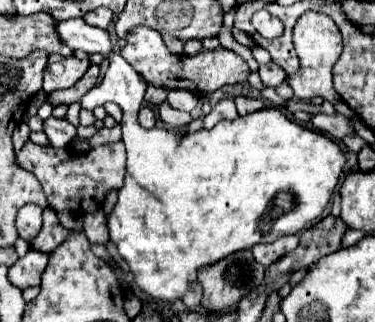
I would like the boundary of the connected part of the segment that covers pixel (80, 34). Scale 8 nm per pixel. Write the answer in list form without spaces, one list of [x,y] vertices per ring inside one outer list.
[[[71,18],[71,20],[61,20],[55,24],[55,30],[61,38],[61,42],[71,48],[72,51],[82,50],[87,54],[101,54],[103,58],[109,60],[109,68],[105,72],[102,81],[93,86],[81,100],[81,108],[87,110],[93,110],[97,106],[103,106],[105,102],[115,102],[123,108],[123,120],[121,120],[121,126],[123,126],[123,142],[127,146],[127,174],[125,174],[125,184],[123,188],[119,188],[119,198],[117,198],[117,204],[113,206],[111,214],[107,216],[107,228],[109,228],[109,236],[111,236],[111,242],[115,244],[117,252],[121,254],[121,258],[127,262],[129,270],[133,272],[135,276],[135,286],[147,296],[147,298],[153,298],[155,302],[175,302],[175,300],[181,300],[187,290],[197,282],[197,272],[199,268],[205,268],[209,264],[215,264],[219,262],[219,258],[225,258],[227,254],[233,254],[233,252],[239,252],[239,250],[247,250],[259,242],[275,242],[279,236],[285,236],[285,234],[297,234],[301,230],[307,230],[311,224],[315,224],[315,220],[323,214],[327,202],[331,200],[331,194],[345,170],[345,154],[343,150],[339,148],[339,144],[335,144],[333,140],[325,138],[323,134],[315,132],[315,130],[309,130],[309,128],[303,128],[295,122],[291,122],[283,112],[279,112],[279,108],[275,106],[265,106],[263,110],[255,112],[255,114],[249,114],[249,116],[239,116],[235,120],[223,120],[219,122],[215,128],[207,130],[207,128],[201,128],[197,132],[191,132],[191,134],[177,134],[175,130],[167,130],[167,128],[141,128],[137,124],[137,110],[139,106],[144,102],[145,88],[147,88],[147,82],[121,58],[121,54],[117,54],[113,50],[113,44],[111,44],[111,36],[107,30],[101,30],[101,28],[95,28],[95,26],[89,26],[83,18]]]

